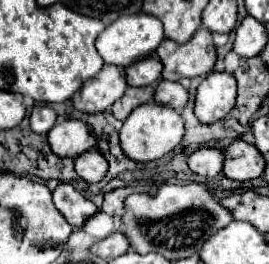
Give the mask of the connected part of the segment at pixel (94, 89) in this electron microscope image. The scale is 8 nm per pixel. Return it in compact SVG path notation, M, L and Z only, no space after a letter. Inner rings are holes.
M105 64L105 68L99 72L99 76L87 80L83 84L83 88L79 92L75 92L75 96L71 98L73 106L79 112L87 112L87 114L107 110L127 90L123 72L125 72L123 66Z

